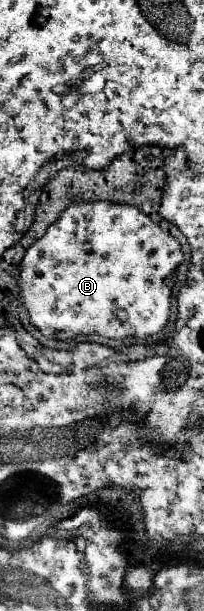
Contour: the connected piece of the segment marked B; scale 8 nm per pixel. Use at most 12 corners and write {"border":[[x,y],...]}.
{"border":[[75,198],[19,264],[47,338],[147,338],[181,244]]}

